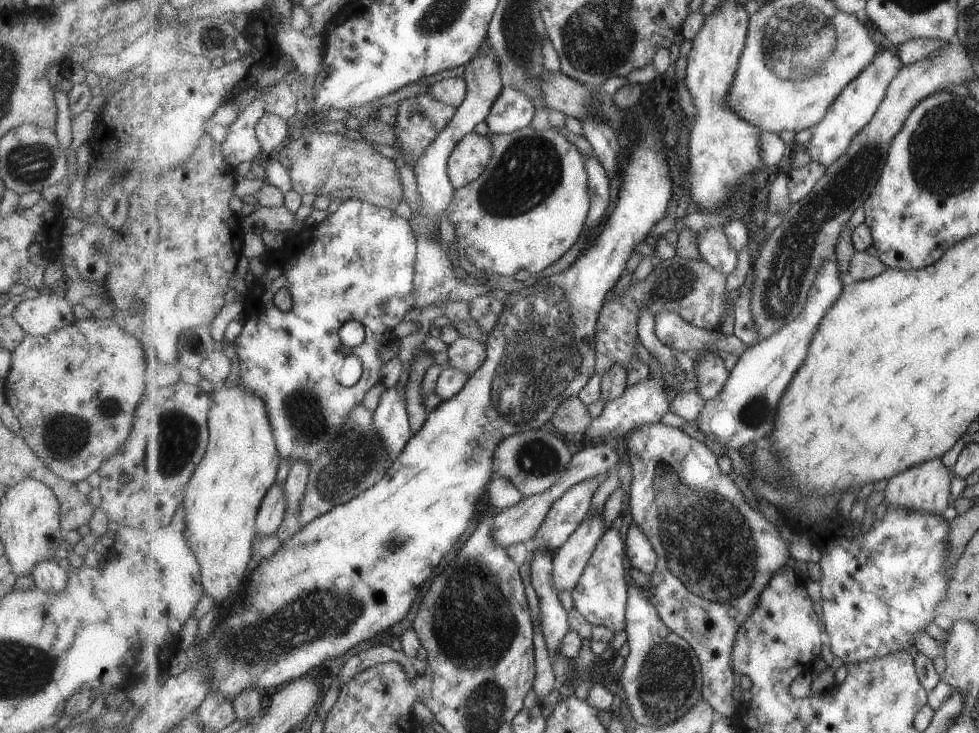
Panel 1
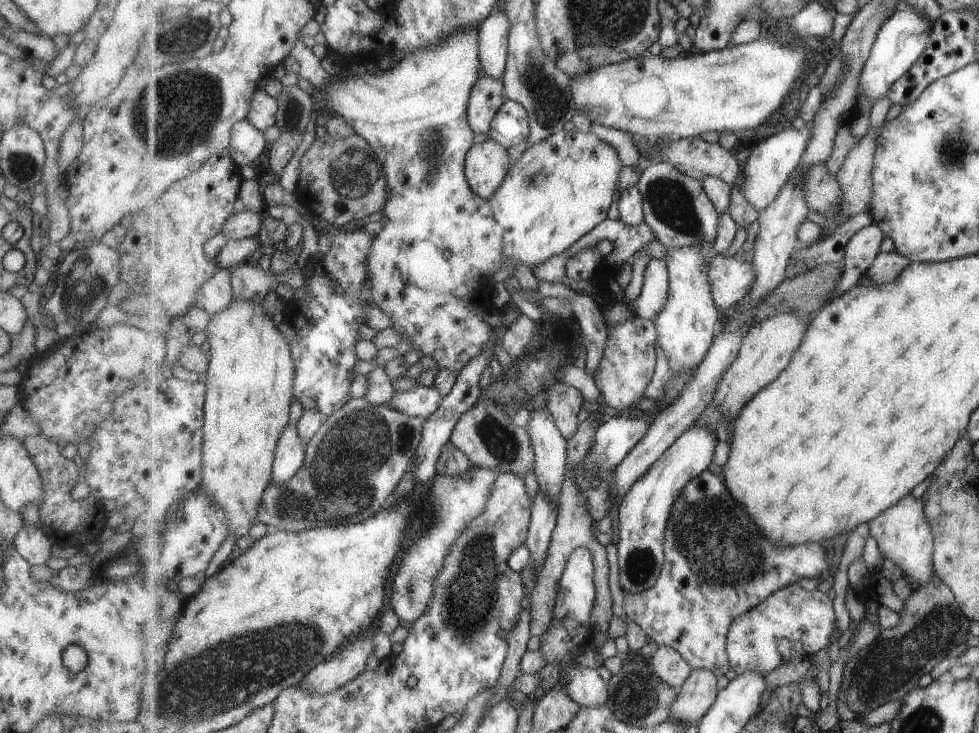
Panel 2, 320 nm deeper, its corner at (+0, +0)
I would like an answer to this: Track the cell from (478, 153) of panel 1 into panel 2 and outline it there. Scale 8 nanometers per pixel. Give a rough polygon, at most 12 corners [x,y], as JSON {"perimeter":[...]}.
{"perimeter":[[493,138],[471,146],[465,172],[471,189],[493,198],[511,164]]}

